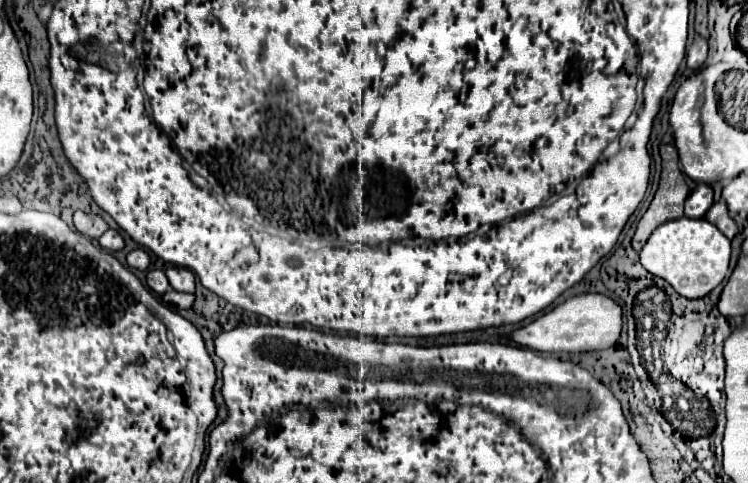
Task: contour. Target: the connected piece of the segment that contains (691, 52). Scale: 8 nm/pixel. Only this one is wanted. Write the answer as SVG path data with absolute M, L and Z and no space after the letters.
M697 35L695 41L687 47L687 67L689 69L699 69L707 59L707 51L709 51L707 39Z

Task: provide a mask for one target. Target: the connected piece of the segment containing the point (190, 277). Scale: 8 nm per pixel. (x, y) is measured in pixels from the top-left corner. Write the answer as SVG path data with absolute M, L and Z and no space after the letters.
M169 267L167 279L175 291L185 291L185 293L195 293L195 275L185 269L185 267Z

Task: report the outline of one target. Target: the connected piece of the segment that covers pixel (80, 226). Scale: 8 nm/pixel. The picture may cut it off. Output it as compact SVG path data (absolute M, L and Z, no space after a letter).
M75 211L73 215L73 225L79 233L83 233L85 237L89 239L99 239L107 229L109 225L101 219L101 215L95 215L95 213L83 213L83 211Z

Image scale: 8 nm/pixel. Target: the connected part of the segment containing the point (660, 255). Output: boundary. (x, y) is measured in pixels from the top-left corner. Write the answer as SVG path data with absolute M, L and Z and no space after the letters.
M681 217L659 225L641 249L641 265L655 277L665 279L679 295L699 299L709 295L723 279L729 267L731 241L707 219Z

